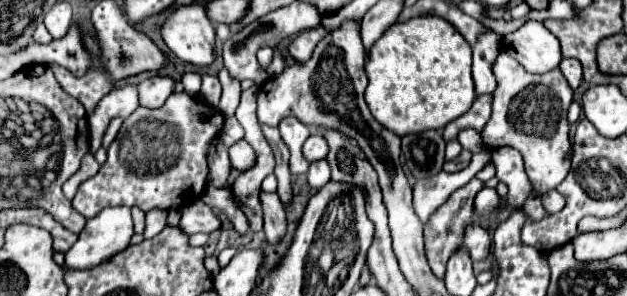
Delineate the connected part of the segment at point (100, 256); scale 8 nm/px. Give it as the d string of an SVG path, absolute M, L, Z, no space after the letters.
M108 207L100 211L94 219L86 221L86 227L78 235L78 241L66 251L66 269L92 269L110 257L114 253L122 253L130 245L130 239L134 235L134 225L130 217L128 207Z

